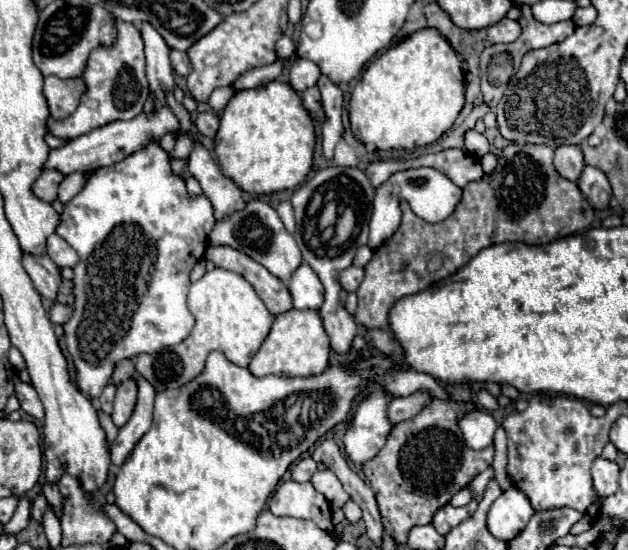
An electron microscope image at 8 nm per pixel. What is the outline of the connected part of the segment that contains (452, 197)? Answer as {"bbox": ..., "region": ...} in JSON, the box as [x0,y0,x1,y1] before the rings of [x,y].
{"bbox":[368,167,462,249],"region":[[[432,167],[404,169],[404,171],[390,175],[390,179],[376,189],[374,211],[372,211],[372,219],[370,219],[370,241],[368,241],[370,249],[378,249],[384,241],[388,241],[398,231],[400,215],[402,215],[400,199],[406,199],[410,203],[412,211],[416,211],[416,215],[422,217],[424,221],[440,223],[454,213],[456,205],[462,199],[462,191],[448,177],[444,177],[440,171],[436,171]]]}

